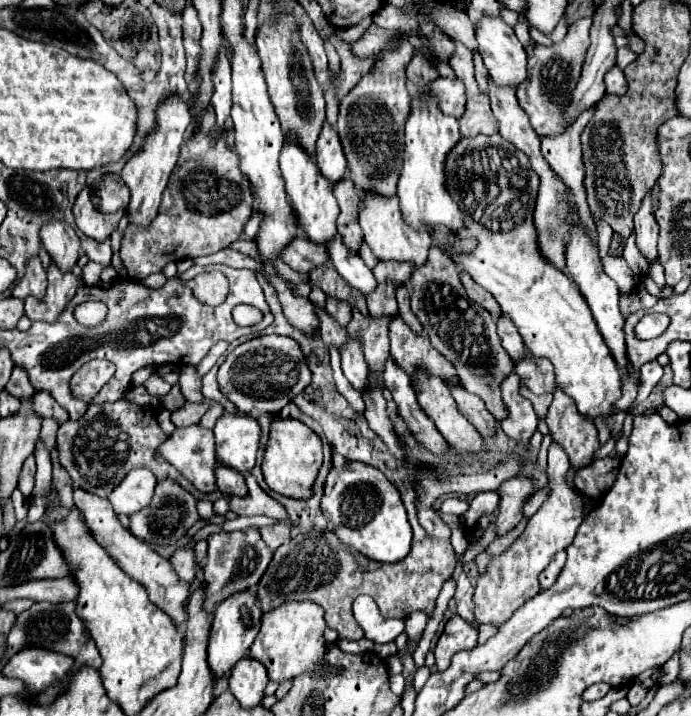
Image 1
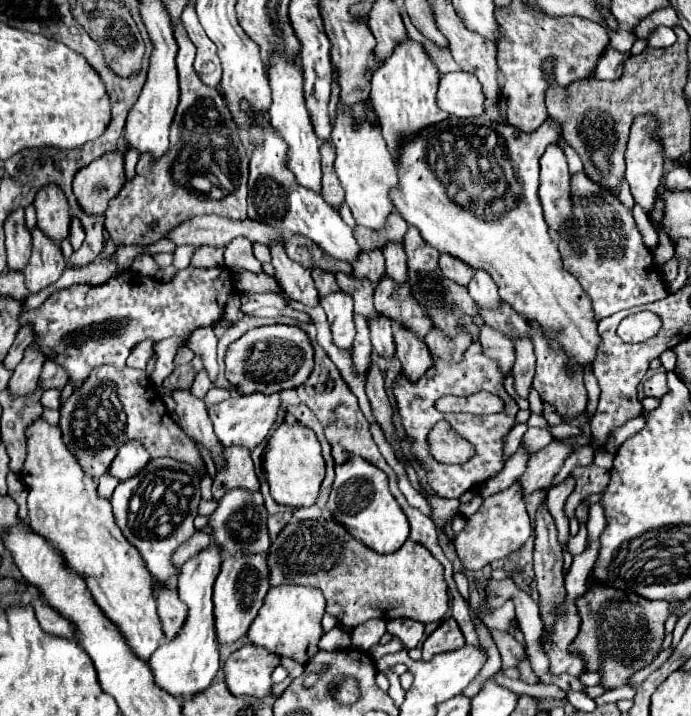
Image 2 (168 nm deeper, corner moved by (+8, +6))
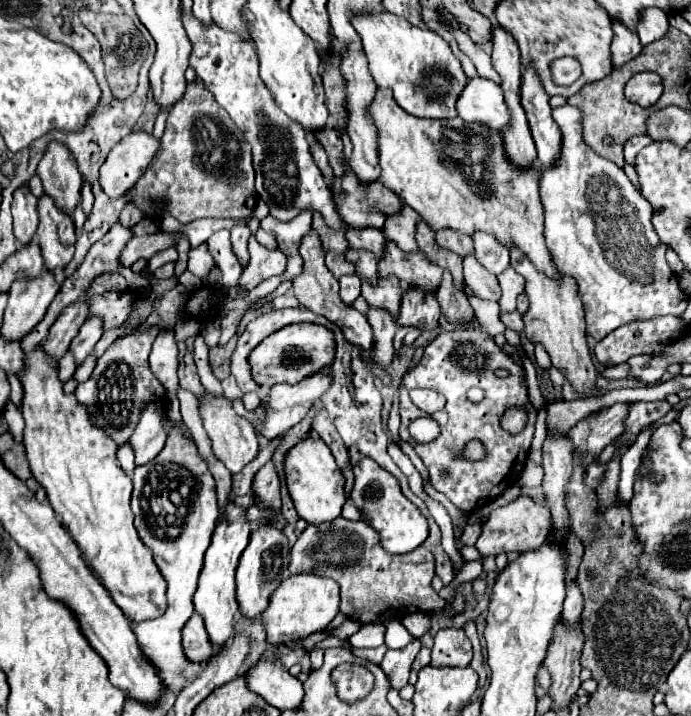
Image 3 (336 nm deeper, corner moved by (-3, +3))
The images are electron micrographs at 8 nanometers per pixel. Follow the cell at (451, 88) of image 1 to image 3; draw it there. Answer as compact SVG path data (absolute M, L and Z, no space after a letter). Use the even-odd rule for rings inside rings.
M481 77L469 79L457 101L457 111L463 121L483 123L499 133L503 133L503 129L511 123L511 113L505 105L501 85Z

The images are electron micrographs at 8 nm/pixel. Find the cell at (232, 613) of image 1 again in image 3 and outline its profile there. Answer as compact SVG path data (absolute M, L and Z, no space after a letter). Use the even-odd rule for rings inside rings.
M261 523L251 533L251 541L245 547L237 567L237 601L245 617L257 617L267 609L271 593L279 587L279 583L287 575L287 567L289 567L289 547L283 529L277 523Z

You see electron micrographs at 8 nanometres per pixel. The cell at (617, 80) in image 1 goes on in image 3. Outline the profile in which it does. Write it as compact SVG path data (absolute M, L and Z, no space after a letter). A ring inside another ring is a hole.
M613 23L613 31L615 31L615 39L611 45L611 53L613 53L613 65L619 67L631 59L635 59L641 53L641 43L635 31L627 31L627 27L623 27L623 23Z

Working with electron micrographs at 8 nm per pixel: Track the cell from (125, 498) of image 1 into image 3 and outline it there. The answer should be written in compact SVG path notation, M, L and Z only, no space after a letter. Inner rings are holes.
M143 407L143 415L139 415L137 429L131 435L137 465L153 461L157 453L165 447L167 433L163 429L163 417L165 413L159 407Z

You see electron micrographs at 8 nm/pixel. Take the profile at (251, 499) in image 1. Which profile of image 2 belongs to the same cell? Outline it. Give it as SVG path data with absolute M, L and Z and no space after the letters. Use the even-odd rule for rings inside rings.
M224 448L226 468L216 472L212 494L214 500L220 500L224 492L232 488L248 488L248 492L258 492L260 484L254 474L254 464L250 460L250 452L246 448Z

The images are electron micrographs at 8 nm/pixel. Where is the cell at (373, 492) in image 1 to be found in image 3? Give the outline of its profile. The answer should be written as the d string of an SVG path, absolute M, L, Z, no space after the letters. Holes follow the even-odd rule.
M367 457L353 467L353 473L355 473L355 485L349 497L355 503L355 507L359 507L359 511L363 513L363 519L379 533L381 545L391 553L407 553L419 547L429 535L427 519L411 501L405 499L397 479Z

